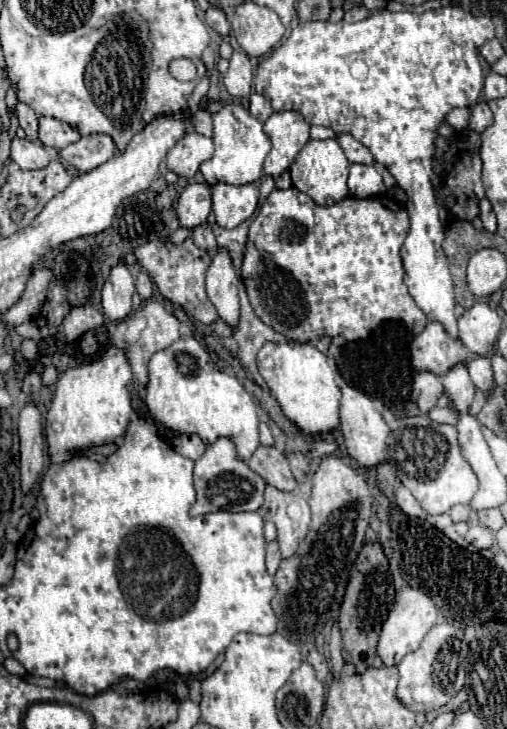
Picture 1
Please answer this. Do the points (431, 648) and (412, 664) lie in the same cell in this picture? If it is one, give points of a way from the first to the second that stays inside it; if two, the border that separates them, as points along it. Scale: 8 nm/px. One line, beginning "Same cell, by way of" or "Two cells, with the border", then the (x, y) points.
Same cell, by way of (426, 662)

